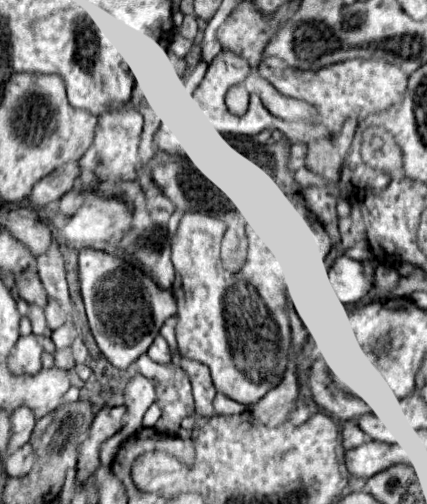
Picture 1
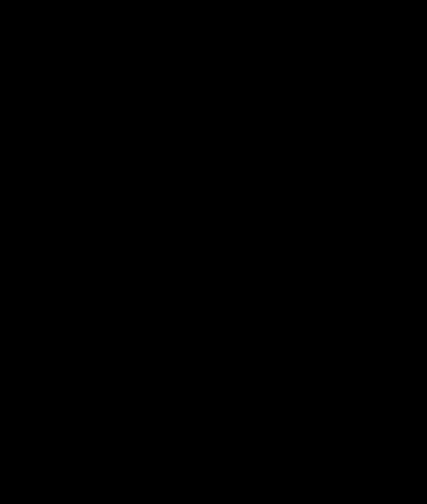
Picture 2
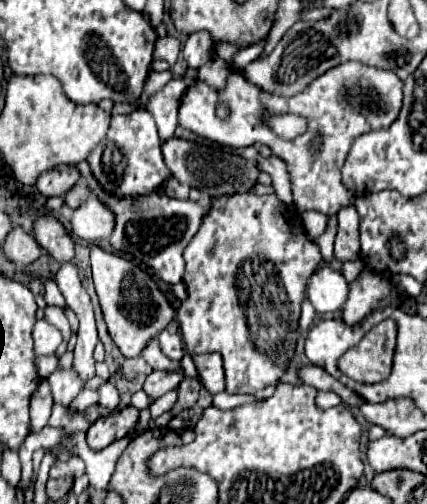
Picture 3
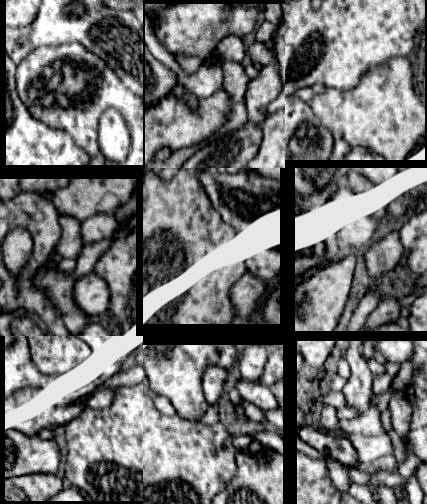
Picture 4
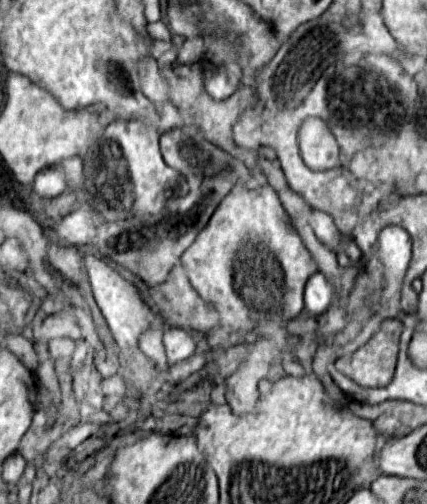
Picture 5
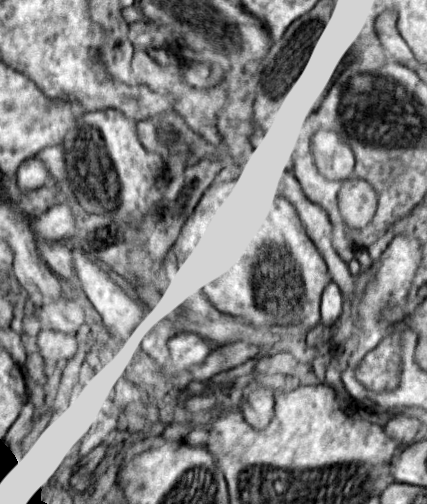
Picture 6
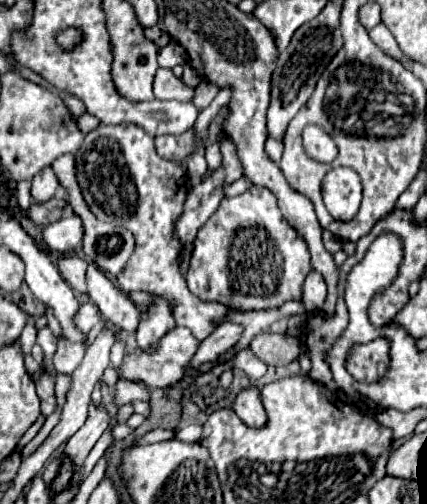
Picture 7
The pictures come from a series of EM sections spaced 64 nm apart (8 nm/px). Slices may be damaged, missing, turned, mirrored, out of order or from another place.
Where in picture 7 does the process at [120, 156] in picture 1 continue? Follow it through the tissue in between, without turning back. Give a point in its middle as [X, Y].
[125, 182]

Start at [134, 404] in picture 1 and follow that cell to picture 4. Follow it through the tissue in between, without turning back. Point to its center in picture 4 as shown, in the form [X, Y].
[250, 392]

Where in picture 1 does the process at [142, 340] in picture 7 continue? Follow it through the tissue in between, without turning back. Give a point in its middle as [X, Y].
[174, 395]

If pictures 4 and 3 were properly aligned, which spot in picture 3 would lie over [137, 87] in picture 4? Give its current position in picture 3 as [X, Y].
[292, 95]

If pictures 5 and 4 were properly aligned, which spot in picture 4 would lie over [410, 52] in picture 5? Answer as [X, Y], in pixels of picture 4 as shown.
[15, 37]

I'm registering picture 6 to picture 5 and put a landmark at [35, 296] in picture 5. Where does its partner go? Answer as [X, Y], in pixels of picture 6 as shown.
[23, 288]

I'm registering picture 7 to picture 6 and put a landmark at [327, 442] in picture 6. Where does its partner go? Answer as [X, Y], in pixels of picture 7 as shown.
[316, 435]

